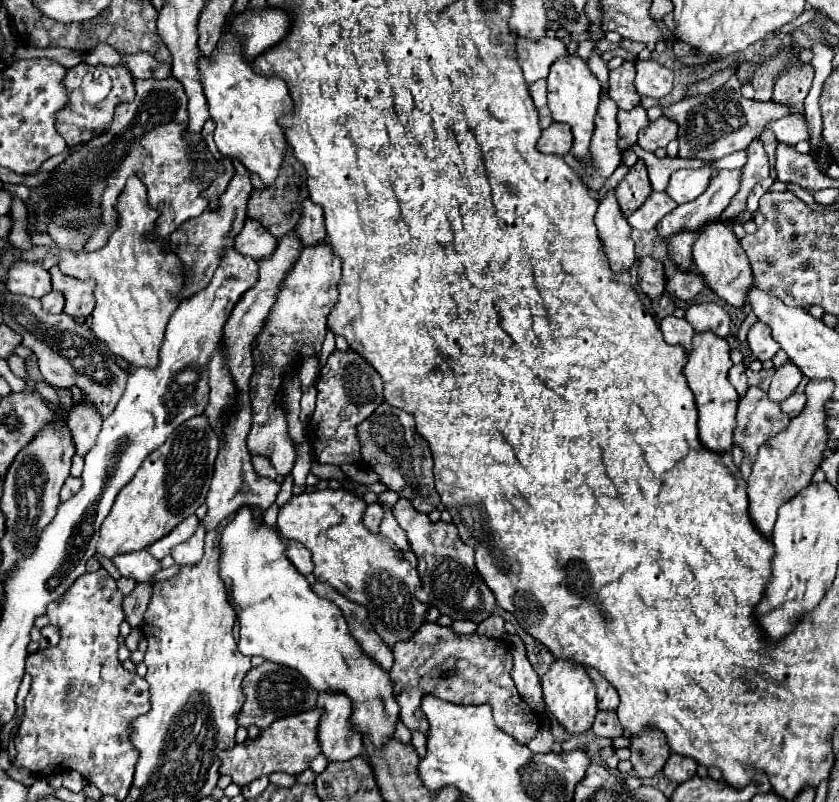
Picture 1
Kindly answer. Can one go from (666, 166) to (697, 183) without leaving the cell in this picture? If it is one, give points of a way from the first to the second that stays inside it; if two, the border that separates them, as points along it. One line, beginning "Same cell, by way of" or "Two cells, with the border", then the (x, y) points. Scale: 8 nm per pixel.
Two cells, with the border (666, 191), (669, 180), (675, 170), (699, 170), (710, 166)

